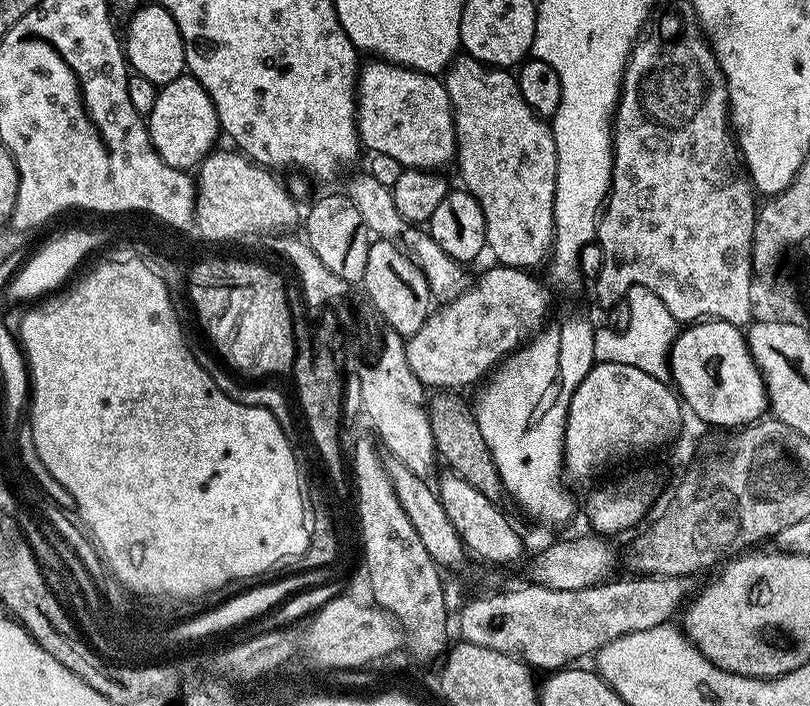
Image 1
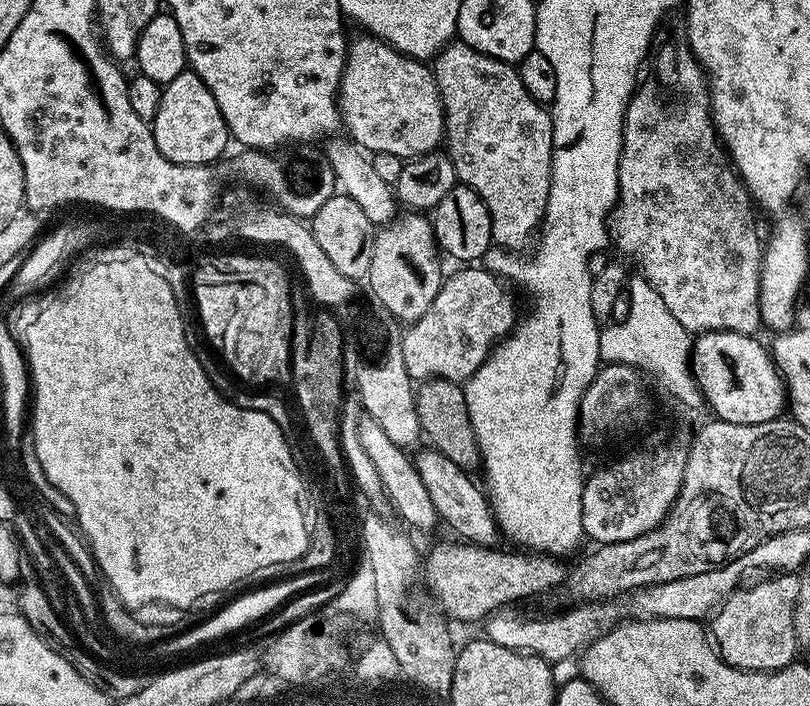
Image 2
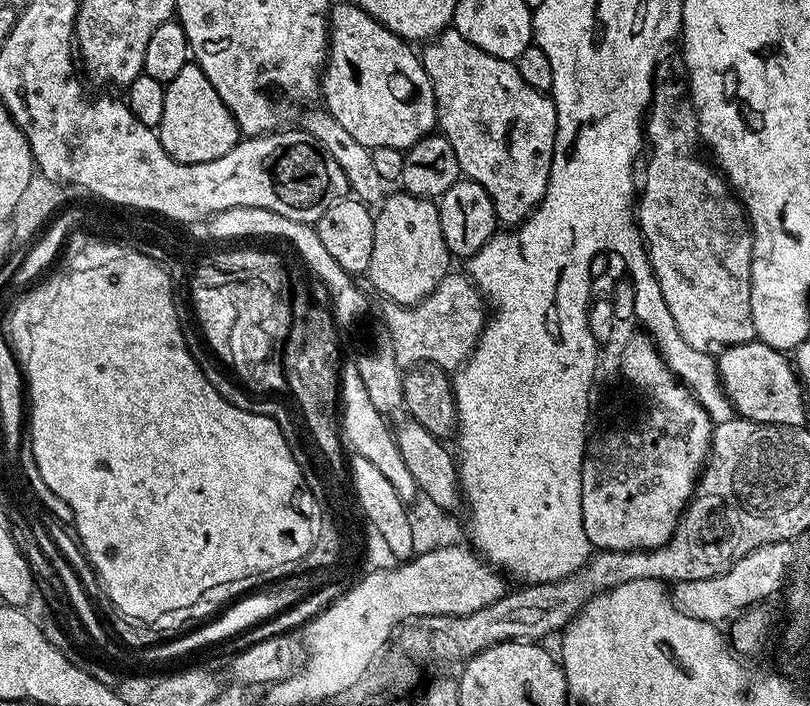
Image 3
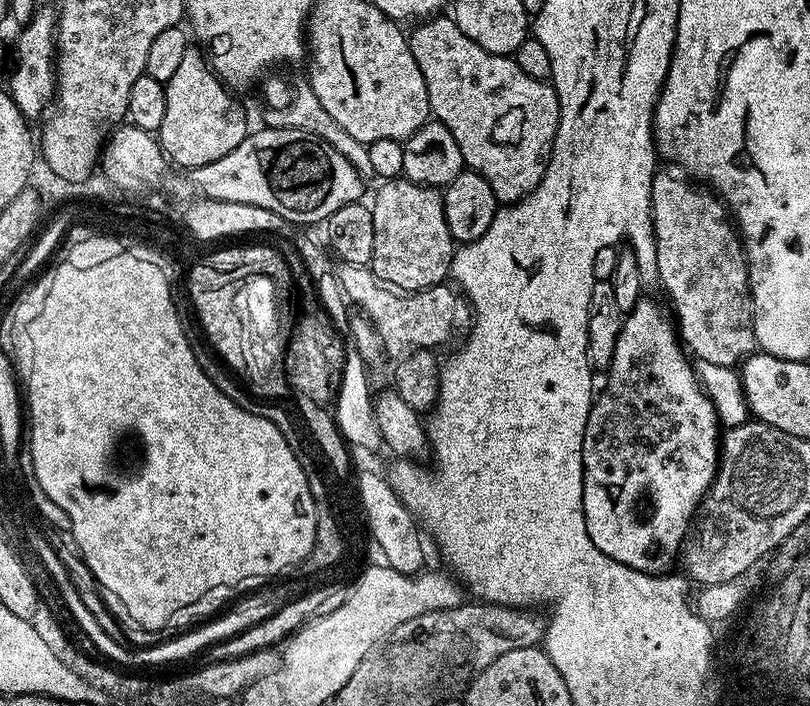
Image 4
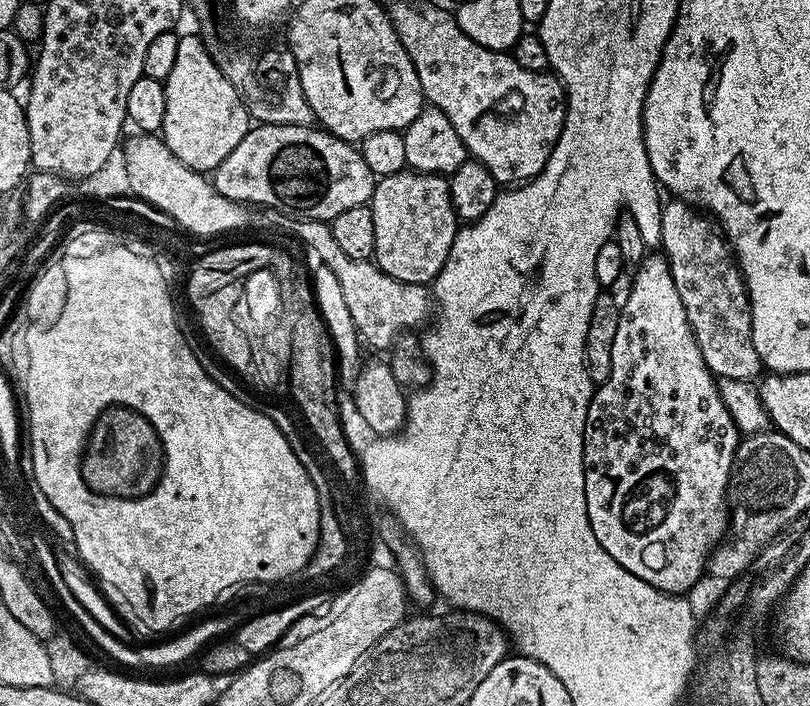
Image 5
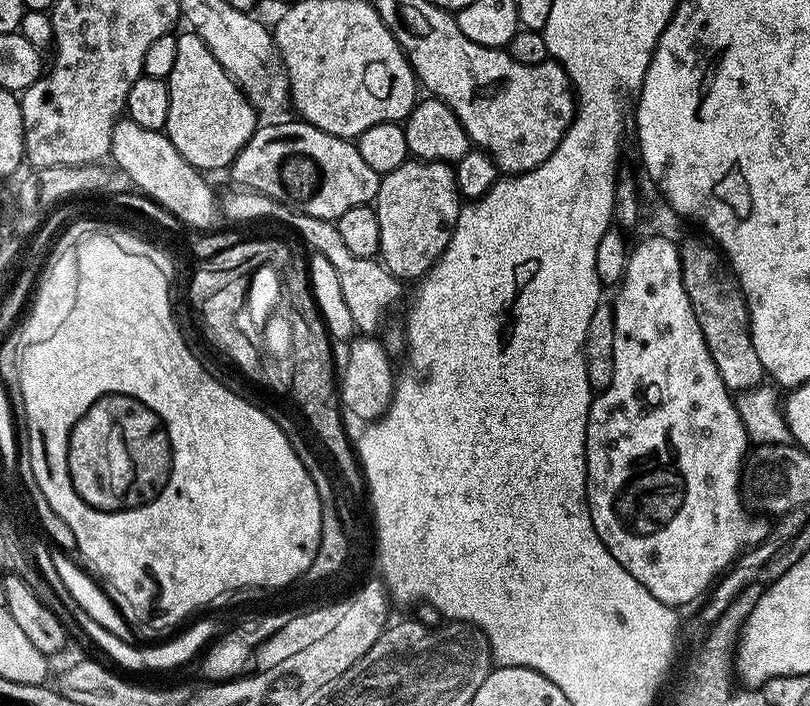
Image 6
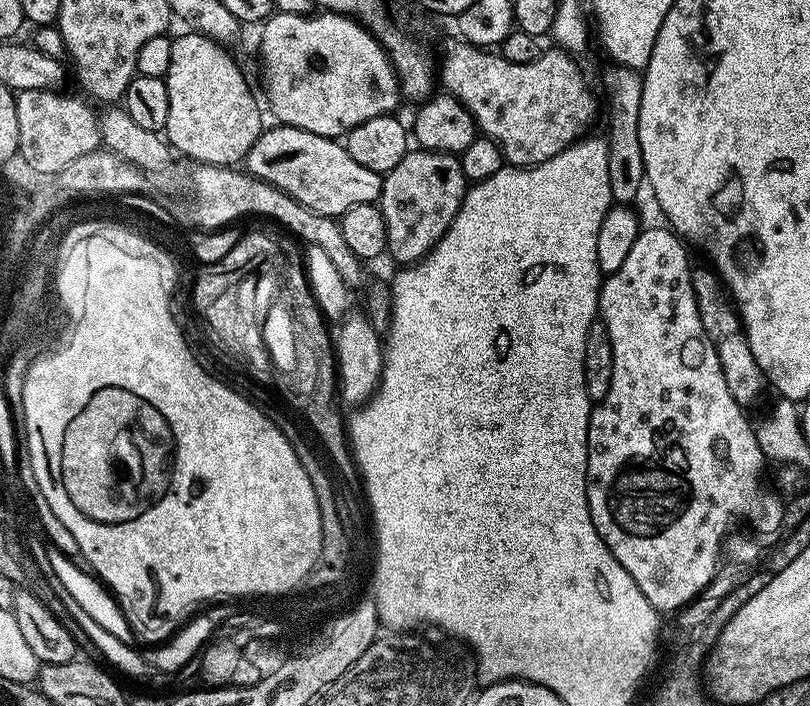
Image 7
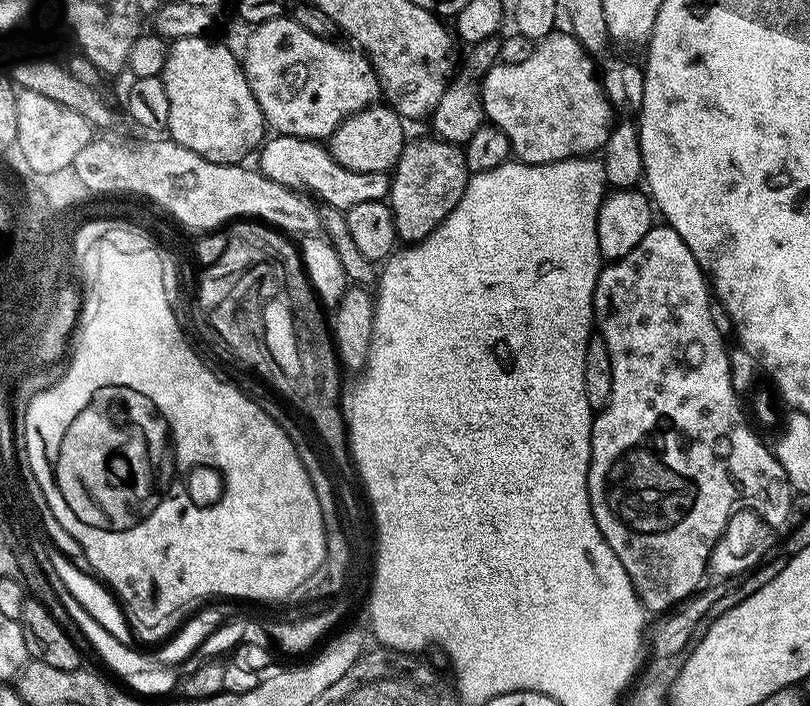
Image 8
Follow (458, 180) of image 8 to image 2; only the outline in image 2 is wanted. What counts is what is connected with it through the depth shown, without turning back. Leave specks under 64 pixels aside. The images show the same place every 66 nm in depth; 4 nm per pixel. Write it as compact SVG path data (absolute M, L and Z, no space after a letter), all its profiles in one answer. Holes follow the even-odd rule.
M416 210L401 211L373 235L370 270L366 277L367 287L380 308L390 310L392 317L401 325L410 325L418 318L422 318L426 310L430 310L430 302L434 302L438 294L442 283L440 260L442 261L442 253L436 243L431 219Z

